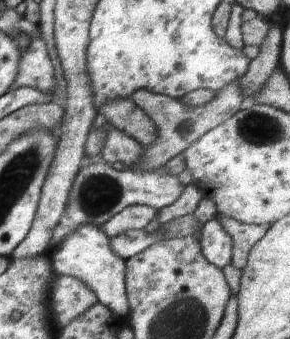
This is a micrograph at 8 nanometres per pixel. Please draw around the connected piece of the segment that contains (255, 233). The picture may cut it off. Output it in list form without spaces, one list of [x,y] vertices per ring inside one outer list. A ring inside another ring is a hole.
[[[217,213],[215,220],[221,222],[225,232],[229,232],[233,240],[233,254],[231,266],[244,269],[250,248],[267,232],[269,226],[265,224],[245,224],[225,214]]]

